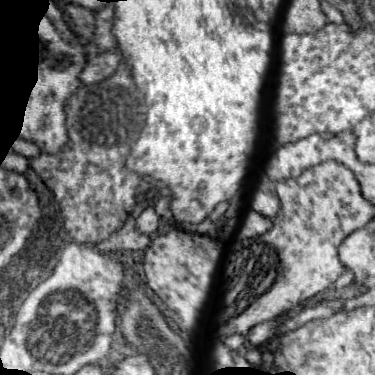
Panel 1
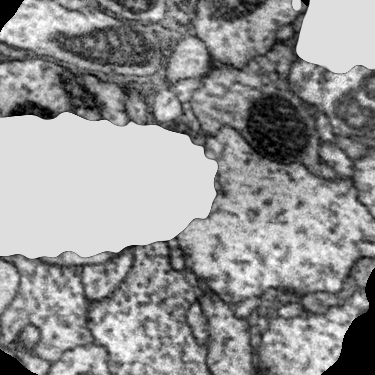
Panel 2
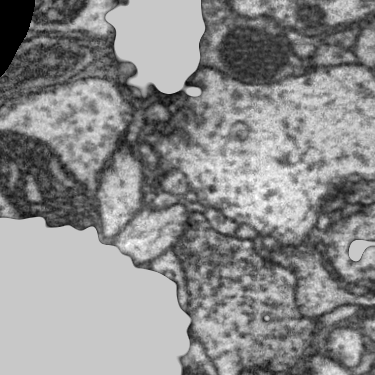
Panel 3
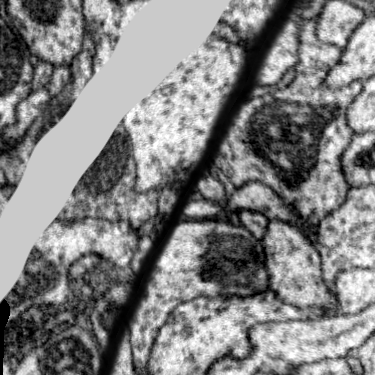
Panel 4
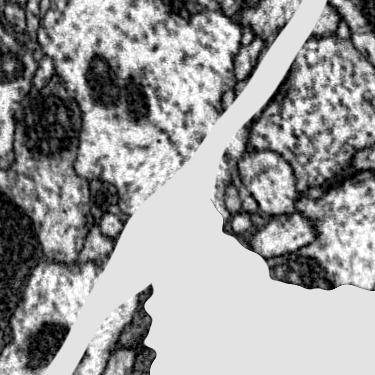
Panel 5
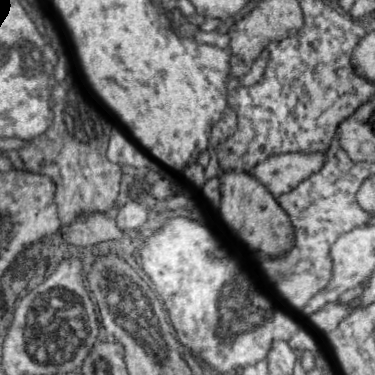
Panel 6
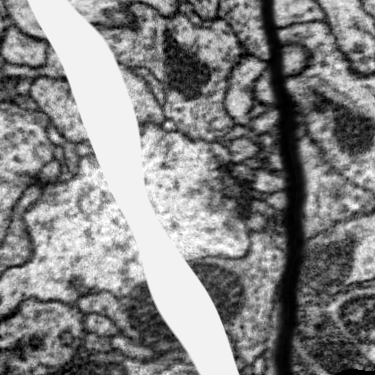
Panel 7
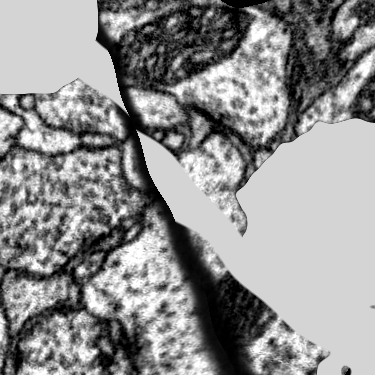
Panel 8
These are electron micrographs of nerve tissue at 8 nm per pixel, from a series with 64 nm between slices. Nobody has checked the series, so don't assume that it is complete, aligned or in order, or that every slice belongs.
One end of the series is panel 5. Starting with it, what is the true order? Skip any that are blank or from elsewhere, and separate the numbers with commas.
5, 8, 1, 3, 6, 2, 7, 4

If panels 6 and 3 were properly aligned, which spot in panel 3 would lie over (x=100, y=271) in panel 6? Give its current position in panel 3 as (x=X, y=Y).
(x=93, y=43)

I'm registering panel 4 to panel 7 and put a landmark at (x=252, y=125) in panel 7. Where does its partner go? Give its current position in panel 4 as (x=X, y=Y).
(x=239, y=204)

